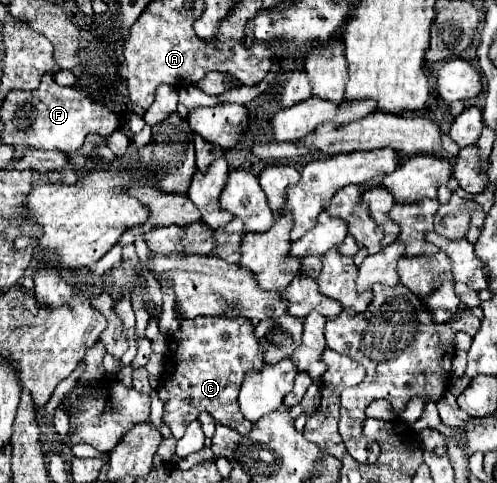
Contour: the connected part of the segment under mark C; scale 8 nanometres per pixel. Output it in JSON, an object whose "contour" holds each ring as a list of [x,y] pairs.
{"contour":[[[175,305],[175,315],[179,321],[179,331],[169,339],[169,349],[165,353],[165,371],[161,375],[159,399],[165,405],[163,421],[178,440],[191,421],[199,417],[201,411],[211,413],[211,417],[247,435],[255,425],[249,423],[237,403],[241,381],[245,371],[259,369],[263,365],[263,349],[255,337],[255,325],[245,317],[195,317],[187,319]]]}

